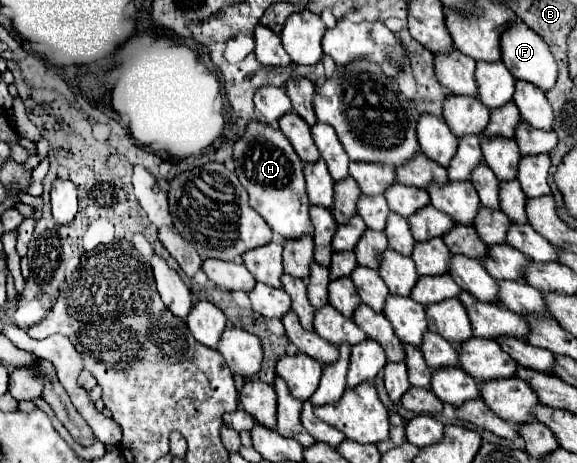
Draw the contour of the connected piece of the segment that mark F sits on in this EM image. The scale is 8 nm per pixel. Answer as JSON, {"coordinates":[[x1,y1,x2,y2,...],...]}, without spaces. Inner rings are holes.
{"coordinates":[[516,20,516,28,510,28,500,40,506,68,516,80,524,80,548,92,558,78,558,66,548,50,548,44,526,24]]}

